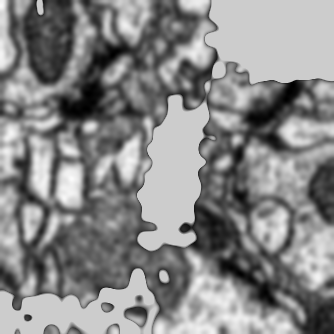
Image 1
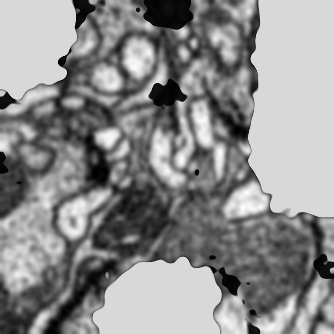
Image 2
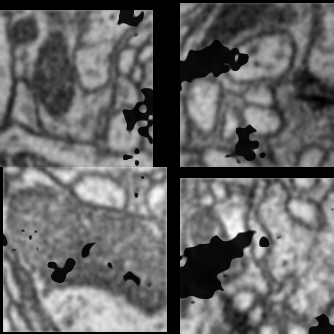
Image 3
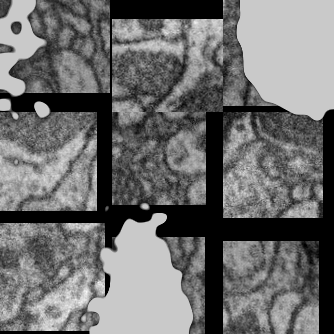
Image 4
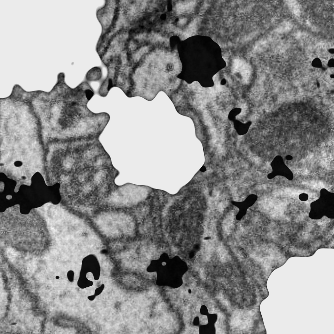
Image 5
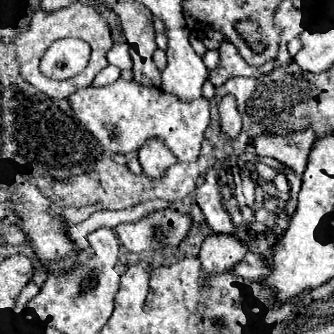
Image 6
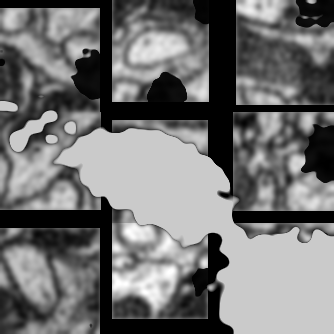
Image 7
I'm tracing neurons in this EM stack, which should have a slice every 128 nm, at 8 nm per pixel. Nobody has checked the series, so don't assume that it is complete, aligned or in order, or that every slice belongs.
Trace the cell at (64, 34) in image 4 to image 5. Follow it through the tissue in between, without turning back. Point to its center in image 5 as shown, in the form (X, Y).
(152, 36)

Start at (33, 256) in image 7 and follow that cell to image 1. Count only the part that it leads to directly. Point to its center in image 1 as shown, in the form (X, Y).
(70, 176)

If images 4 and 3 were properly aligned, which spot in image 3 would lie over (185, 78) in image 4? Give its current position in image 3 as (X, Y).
(39, 169)

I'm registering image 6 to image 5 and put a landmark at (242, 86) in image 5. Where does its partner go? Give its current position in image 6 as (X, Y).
(103, 98)

